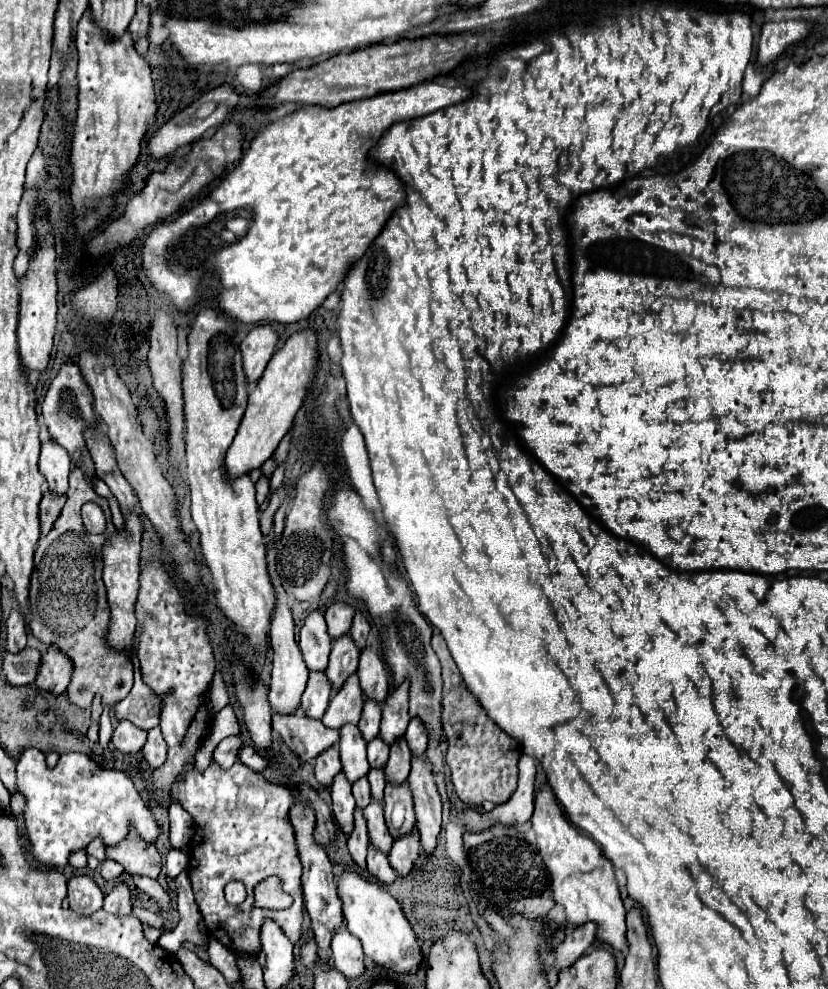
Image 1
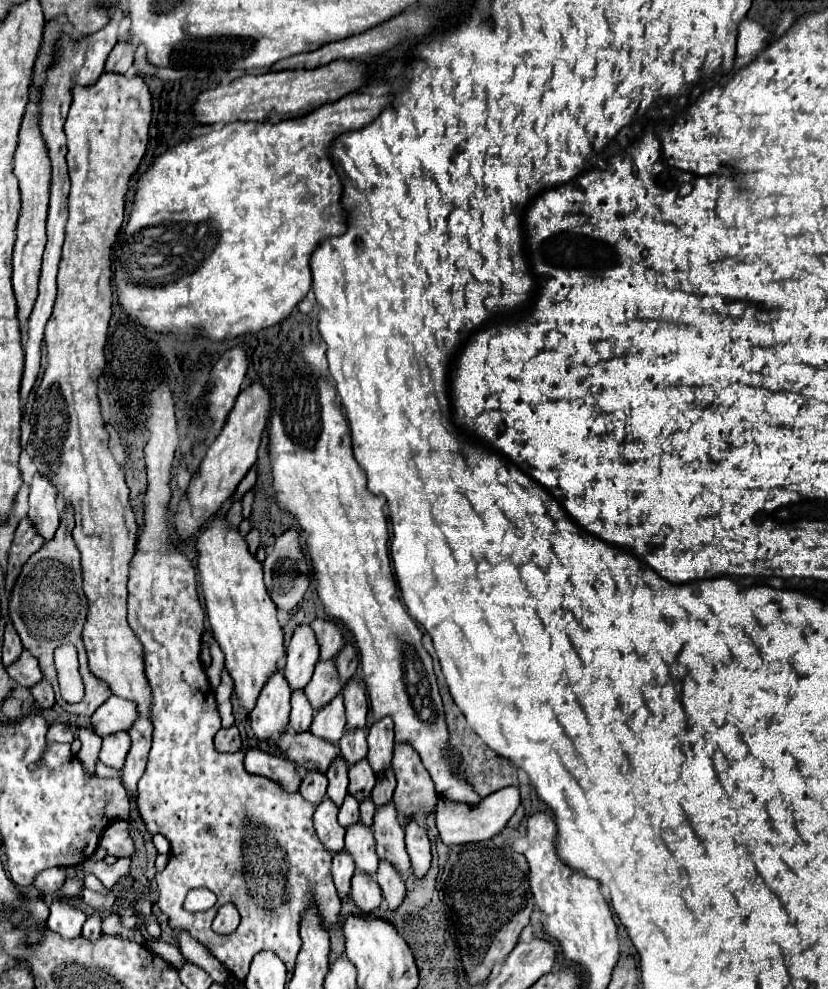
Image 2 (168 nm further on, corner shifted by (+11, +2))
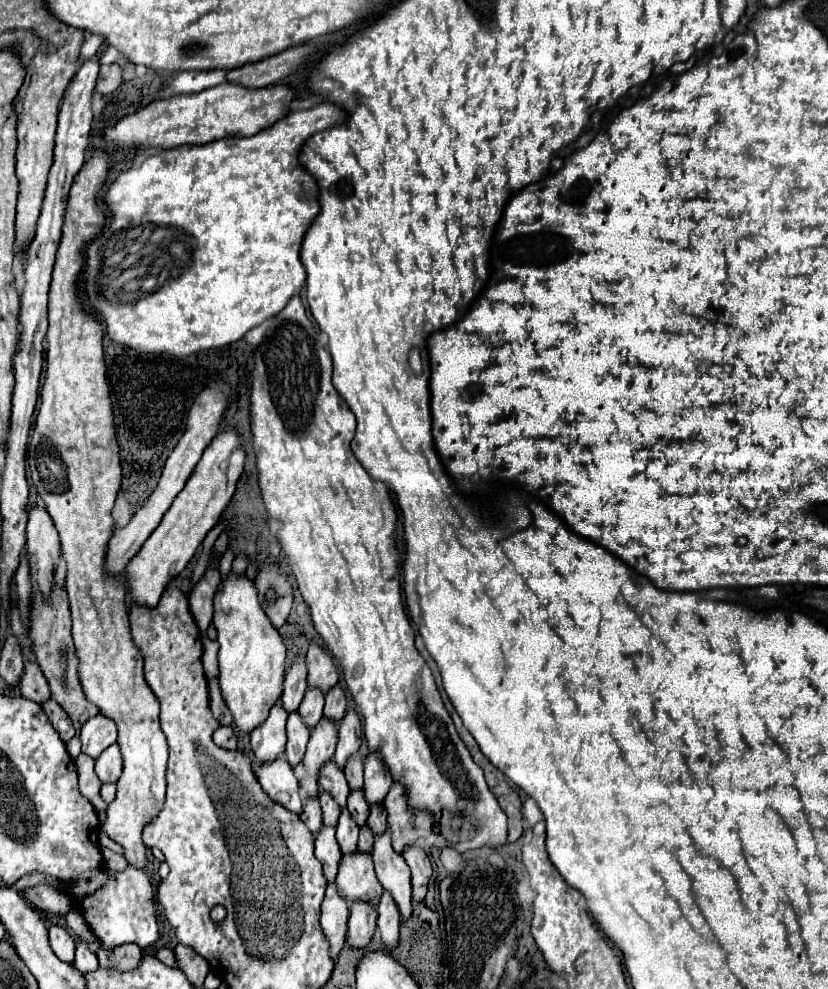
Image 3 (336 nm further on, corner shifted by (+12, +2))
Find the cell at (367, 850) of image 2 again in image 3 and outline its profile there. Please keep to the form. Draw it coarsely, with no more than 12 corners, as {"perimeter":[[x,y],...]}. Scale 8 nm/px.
{"perimeter":[[366,853],[342,857],[336,887],[372,907],[384,891]]}

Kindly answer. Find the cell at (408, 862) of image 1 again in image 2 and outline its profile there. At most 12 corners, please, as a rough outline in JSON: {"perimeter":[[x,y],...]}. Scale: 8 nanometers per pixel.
{"perimeter":[[379,863],[375,879],[391,909],[405,897],[405,883],[391,863]]}

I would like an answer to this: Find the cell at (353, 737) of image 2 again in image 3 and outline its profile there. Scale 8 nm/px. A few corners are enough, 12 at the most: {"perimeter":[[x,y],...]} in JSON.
{"perimeter":[[350,757],[344,775],[352,791],[362,789],[362,759]]}

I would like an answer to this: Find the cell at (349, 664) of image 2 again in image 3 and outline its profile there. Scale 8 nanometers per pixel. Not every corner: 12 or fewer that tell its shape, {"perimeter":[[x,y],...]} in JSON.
{"perimeter":[[340,685],[326,693],[324,717],[340,721],[346,695]]}

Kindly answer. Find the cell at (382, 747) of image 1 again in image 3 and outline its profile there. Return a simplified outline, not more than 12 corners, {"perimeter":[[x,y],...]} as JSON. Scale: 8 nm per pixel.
{"perimeter":[[362,791],[348,795],[348,811],[358,827],[366,825],[370,807]]}

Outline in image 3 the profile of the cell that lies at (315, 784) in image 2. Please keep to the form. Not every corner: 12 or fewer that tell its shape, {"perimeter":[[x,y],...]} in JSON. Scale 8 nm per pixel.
{"perimeter":[[316,797],[306,799],[302,819],[310,833],[322,829],[322,811]]}

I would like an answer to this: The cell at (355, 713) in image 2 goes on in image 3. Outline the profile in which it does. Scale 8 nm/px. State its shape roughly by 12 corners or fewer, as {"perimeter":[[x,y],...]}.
{"perimeter":[[356,711],[338,723],[334,763],[344,769],[358,753],[362,723]]}

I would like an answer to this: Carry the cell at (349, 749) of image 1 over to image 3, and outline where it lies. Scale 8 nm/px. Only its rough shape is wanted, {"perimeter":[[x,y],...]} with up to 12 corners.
{"perimeter":[[320,793],[322,821],[336,827],[340,807],[328,793]]}

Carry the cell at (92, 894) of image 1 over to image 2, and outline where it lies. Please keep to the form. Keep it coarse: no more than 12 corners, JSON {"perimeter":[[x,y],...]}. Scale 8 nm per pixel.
{"perimeter":[[55,897],[47,927],[65,939],[81,935],[87,913],[75,899]]}

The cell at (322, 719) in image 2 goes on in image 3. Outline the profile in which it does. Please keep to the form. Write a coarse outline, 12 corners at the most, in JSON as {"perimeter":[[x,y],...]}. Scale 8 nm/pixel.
{"perimeter":[[322,719],[310,733],[300,781],[304,795],[320,795],[320,767],[332,759],[338,725]]}

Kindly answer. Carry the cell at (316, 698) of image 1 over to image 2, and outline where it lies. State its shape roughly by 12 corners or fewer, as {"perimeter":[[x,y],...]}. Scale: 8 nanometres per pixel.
{"perimeter":[[305,691],[291,695],[289,725],[307,731],[313,721],[313,707]]}

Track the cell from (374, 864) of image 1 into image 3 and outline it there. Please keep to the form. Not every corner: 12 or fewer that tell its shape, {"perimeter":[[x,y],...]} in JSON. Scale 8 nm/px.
{"perimeter":[[352,903],[346,945],[366,949],[376,931],[376,909]]}

